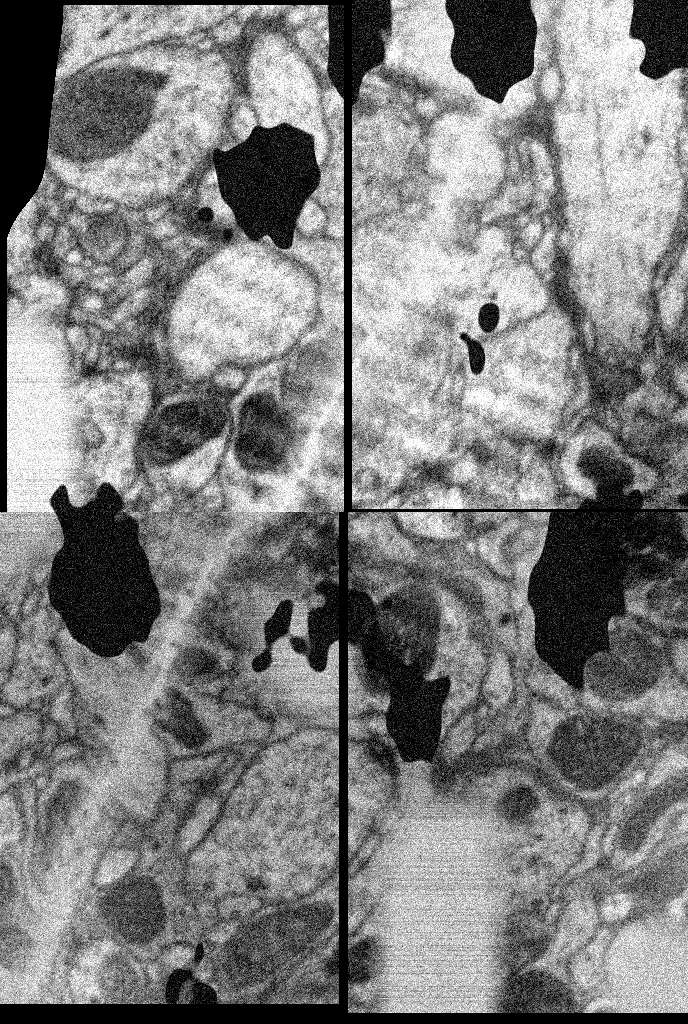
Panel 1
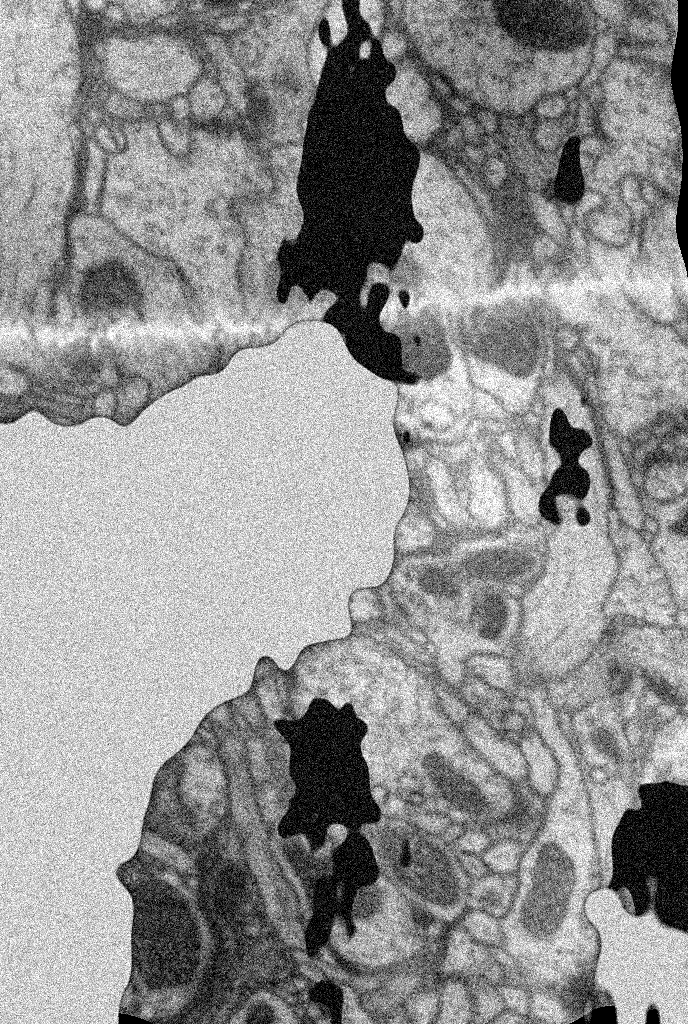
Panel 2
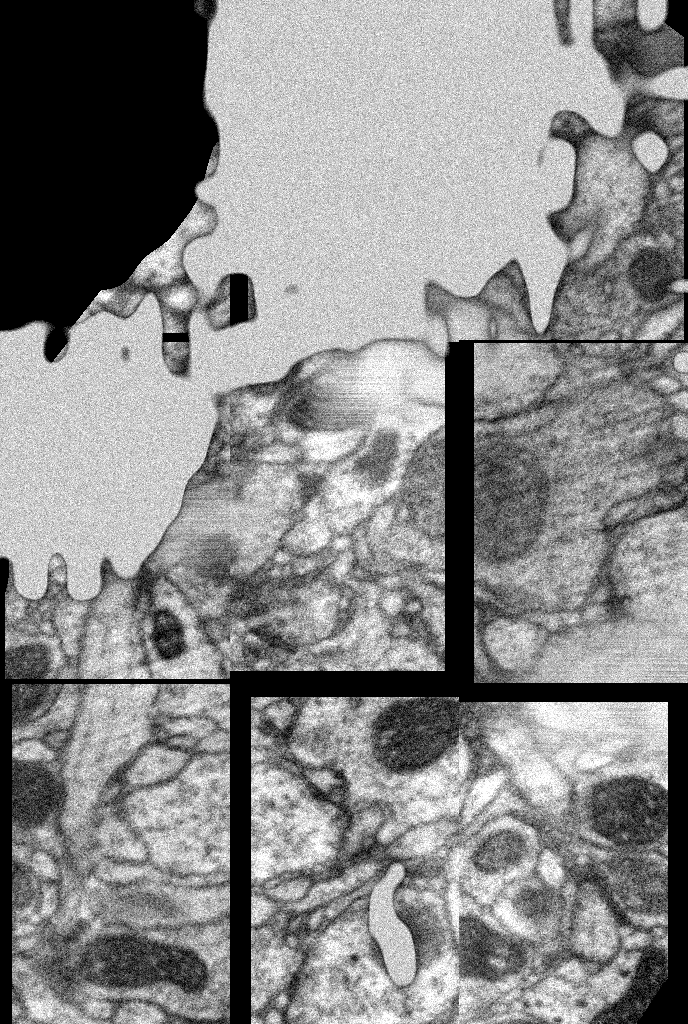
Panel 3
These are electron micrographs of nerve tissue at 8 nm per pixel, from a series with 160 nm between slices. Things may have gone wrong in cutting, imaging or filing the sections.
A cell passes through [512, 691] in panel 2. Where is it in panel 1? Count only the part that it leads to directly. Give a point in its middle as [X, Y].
[190, 769]

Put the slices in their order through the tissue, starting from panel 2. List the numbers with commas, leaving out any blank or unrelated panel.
2, 1, 3

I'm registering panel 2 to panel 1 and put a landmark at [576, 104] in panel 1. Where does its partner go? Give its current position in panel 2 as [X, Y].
[55, 3]

